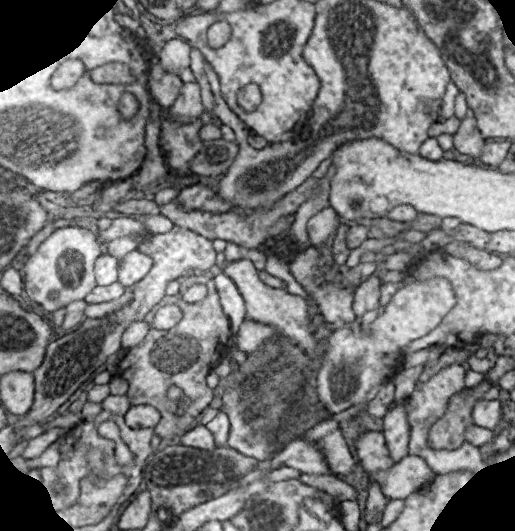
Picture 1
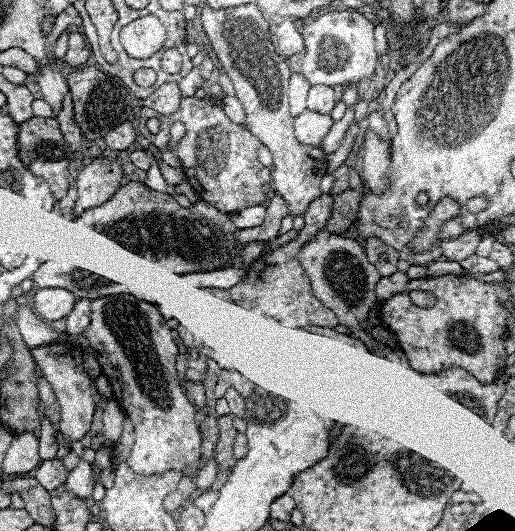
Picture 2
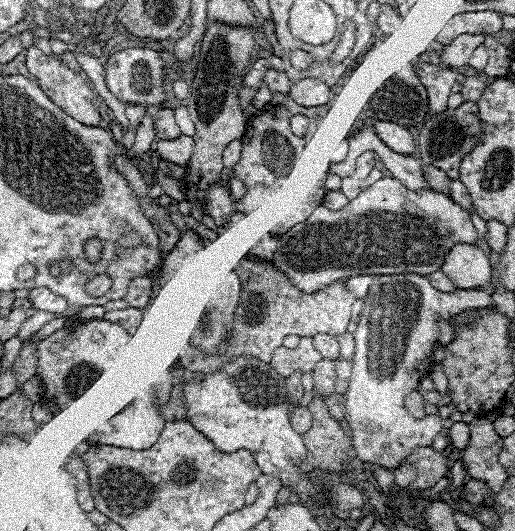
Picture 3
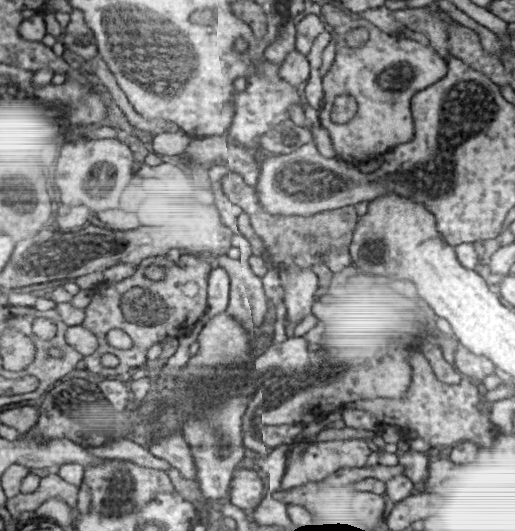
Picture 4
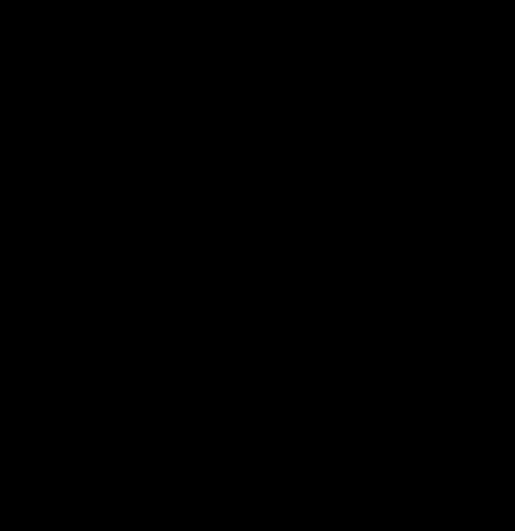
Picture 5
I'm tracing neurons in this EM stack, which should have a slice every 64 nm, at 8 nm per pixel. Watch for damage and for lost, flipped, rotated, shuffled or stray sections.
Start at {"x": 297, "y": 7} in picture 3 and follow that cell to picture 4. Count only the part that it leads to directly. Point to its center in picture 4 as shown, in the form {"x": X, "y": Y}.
{"x": 18, "y": 350}

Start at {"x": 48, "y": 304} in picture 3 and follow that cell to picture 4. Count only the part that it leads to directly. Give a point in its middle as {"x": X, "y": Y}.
{"x": 296, "y": 71}

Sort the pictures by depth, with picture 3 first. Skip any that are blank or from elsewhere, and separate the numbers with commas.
3, 2, 4, 1

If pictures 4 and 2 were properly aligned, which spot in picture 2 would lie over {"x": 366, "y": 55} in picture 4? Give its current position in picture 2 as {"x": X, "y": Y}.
{"x": 484, "y": 309}

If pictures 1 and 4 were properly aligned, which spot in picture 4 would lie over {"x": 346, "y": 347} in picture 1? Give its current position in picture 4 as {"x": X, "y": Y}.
{"x": 283, "y": 368}

